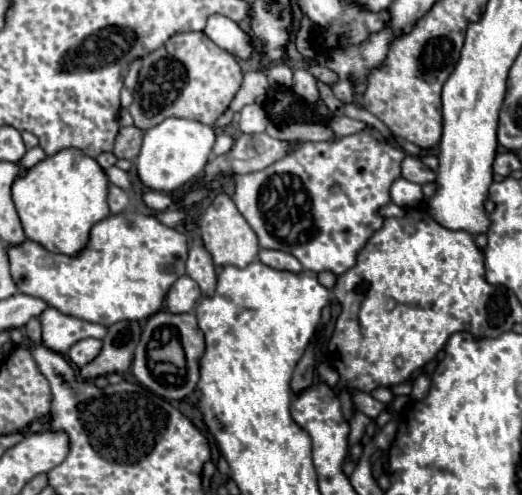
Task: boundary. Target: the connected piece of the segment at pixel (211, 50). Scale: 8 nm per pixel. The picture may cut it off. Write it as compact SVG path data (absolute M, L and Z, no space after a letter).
M178 33L160 49L144 57L134 91L134 103L128 111L134 125L142 131L162 123L166 117L182 117L214 125L240 89L242 77L236 57L222 51L216 43L206 39L204 33Z

